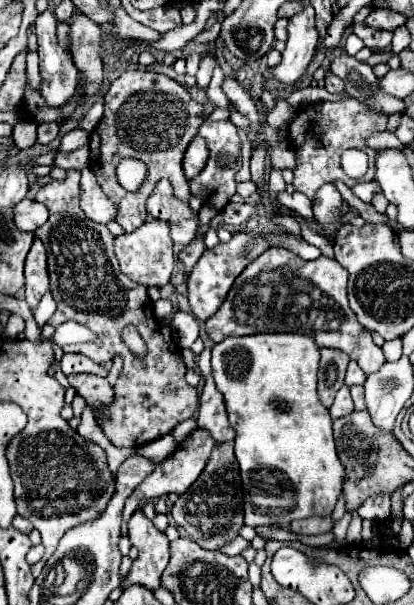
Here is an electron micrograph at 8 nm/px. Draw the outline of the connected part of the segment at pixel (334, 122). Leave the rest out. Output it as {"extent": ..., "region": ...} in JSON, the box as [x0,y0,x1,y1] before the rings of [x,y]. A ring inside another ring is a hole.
{"extent":[290,99,388,201],"region":[[[342,99],[336,103],[324,101],[324,103],[312,103],[304,109],[298,109],[296,117],[290,123],[290,141],[296,149],[296,169],[294,169],[294,189],[304,193],[310,201],[314,201],[314,193],[324,185],[324,183],[332,183],[334,179],[340,179],[344,183],[352,183],[356,185],[356,179],[350,179],[340,165],[340,157],[346,149],[362,149],[368,155],[370,167],[368,173],[362,177],[362,181],[372,181],[374,179],[374,157],[376,151],[368,149],[364,145],[364,137],[376,133],[376,131],[384,131],[388,123],[386,113],[380,111],[368,111],[366,105],[362,105],[356,99]]]}

